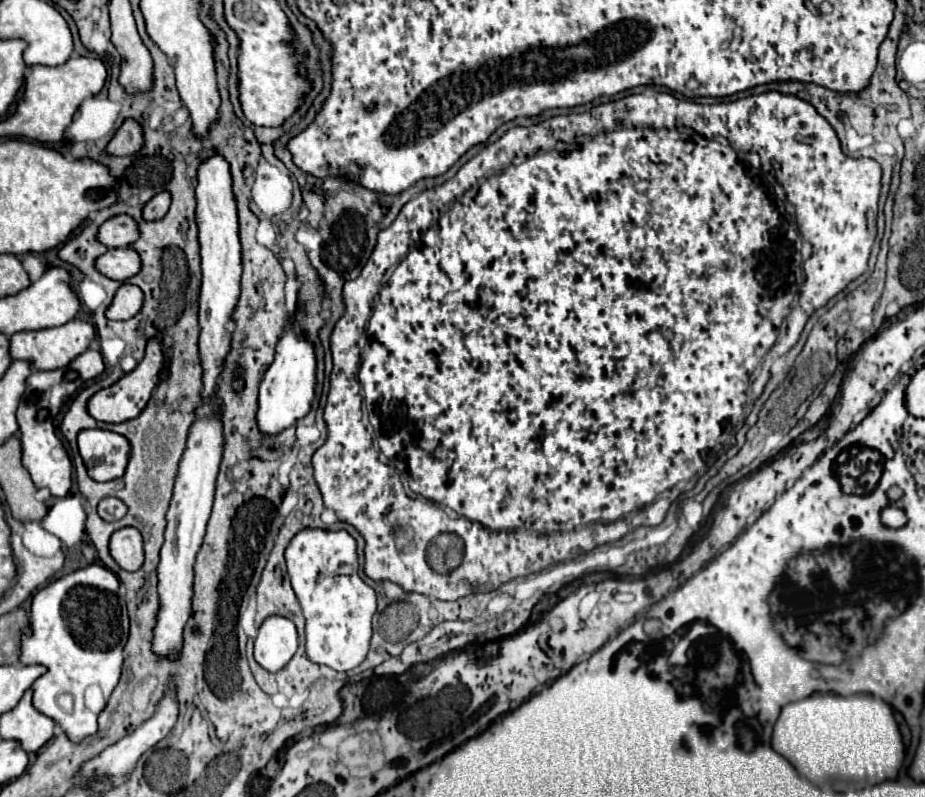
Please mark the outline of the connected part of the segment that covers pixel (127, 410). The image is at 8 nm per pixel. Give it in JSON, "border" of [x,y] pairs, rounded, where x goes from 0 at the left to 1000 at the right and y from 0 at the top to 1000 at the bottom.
{"border":[[[164,424],[160,429],[160,434],[158,434],[156,452],[141,469],[134,469],[121,484],[106,489],[95,502],[95,517],[97,517],[97,522],[104,524],[104,527],[108,527],[108,529],[125,529],[125,532],[147,524],[158,512],[158,507],[160,507],[162,497],[164,497],[164,489],[166,489],[166,484],[173,477],[175,459],[177,459],[177,434],[175,434],[175,429],[171,429],[171,424]]]}

